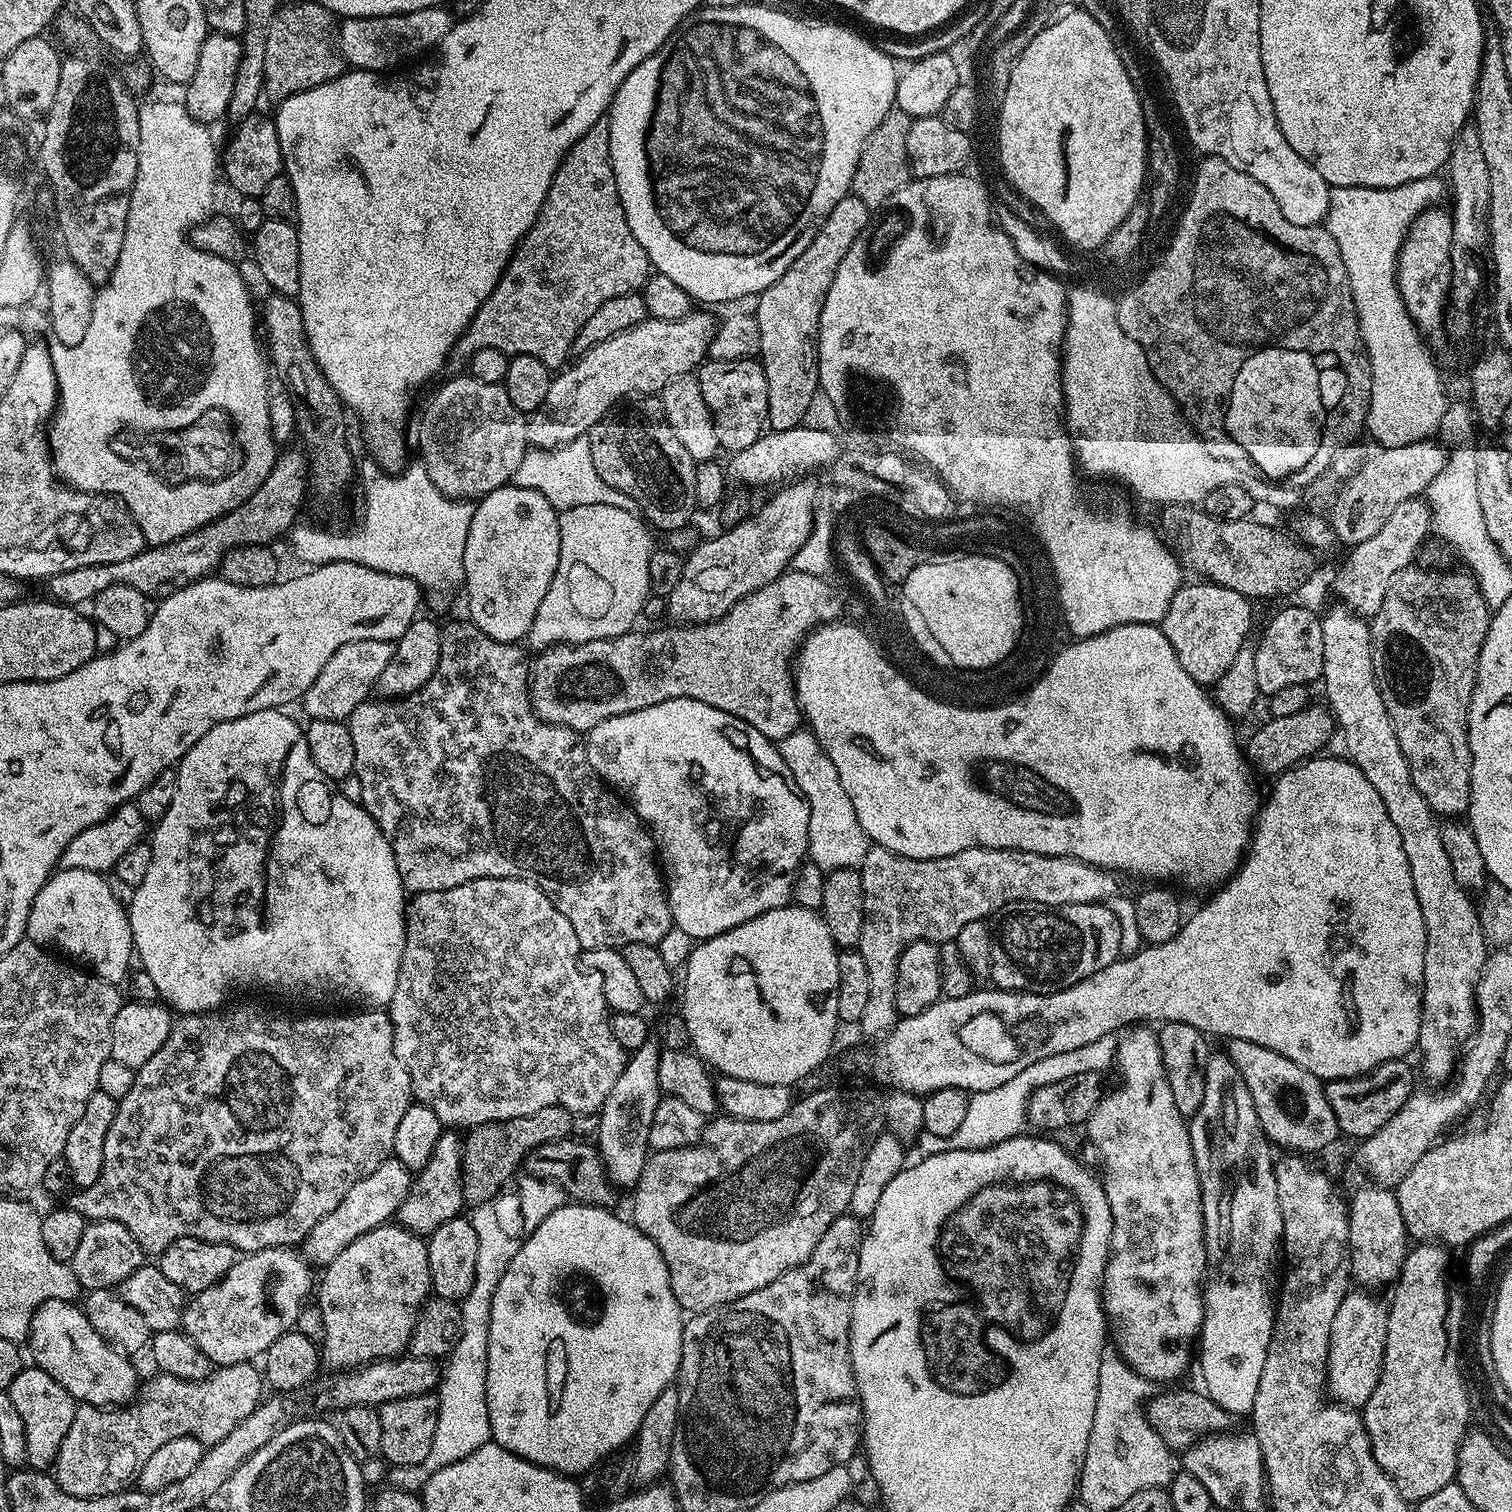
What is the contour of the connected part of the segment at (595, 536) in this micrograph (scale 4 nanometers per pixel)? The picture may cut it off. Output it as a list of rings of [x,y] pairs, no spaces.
[[[574,506],[560,512],[560,557],[558,558],[558,570],[550,582],[550,590],[546,590],[546,598],[542,598],[542,606],[534,614],[532,628],[528,631],[527,639],[532,640],[536,650],[543,650],[552,647],[553,644],[585,644],[591,640],[609,640],[612,636],[622,636],[626,632],[633,631],[632,624],[641,619],[643,603],[650,595],[652,586],[650,572],[650,558],[654,549],[652,543],[653,533],[646,527],[645,521],[635,512],[618,510],[618,506]]]

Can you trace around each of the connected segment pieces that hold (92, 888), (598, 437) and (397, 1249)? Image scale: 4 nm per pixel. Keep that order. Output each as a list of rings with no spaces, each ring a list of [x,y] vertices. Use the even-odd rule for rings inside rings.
[[[73,868],[53,872],[30,906],[26,936],[45,949],[65,952],[60,953],[65,957],[73,956],[68,958],[111,984],[119,985],[134,964],[128,913],[110,894],[108,881],[99,872]]]
[[[644,394],[620,407],[602,417],[586,434],[594,470],[598,470],[606,486],[630,494],[638,502],[639,515],[653,529],[661,528],[664,534],[687,529],[692,515],[698,512],[694,498],[697,461],[686,454],[686,446],[670,430],[659,395]]]
[[[389,1222],[378,1226],[374,1230],[370,1230],[366,1234],[362,1234],[362,1238],[354,1238],[354,1242],[350,1242],[350,1246],[346,1246],[346,1250],[342,1250],[342,1254],[338,1254],[338,1258],[334,1258],[334,1262],[330,1262],[323,1269],[324,1277],[319,1277],[318,1292],[320,1288],[320,1300],[318,1306],[322,1310],[322,1322],[326,1324],[326,1334],[322,1345],[322,1360],[325,1365],[328,1364],[332,1370],[347,1370],[350,1368],[359,1368],[362,1364],[371,1364],[373,1360],[382,1360],[385,1358],[395,1358],[407,1349],[408,1343],[412,1340],[412,1331],[416,1325],[416,1318],[420,1314],[424,1301],[429,1299],[432,1292],[432,1279],[430,1278],[430,1262],[428,1261],[428,1245],[425,1237],[417,1236],[409,1228],[401,1228],[399,1223]]]

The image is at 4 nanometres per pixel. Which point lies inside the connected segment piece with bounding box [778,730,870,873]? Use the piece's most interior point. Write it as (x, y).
(836, 840)

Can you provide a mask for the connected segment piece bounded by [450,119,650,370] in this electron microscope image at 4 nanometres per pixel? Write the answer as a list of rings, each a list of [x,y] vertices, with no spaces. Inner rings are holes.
[[[602,119],[594,122],[594,126],[590,126],[590,130],[586,130],[586,134],[582,134],[582,138],[578,138],[578,142],[574,142],[574,146],[565,154],[564,160],[558,166],[558,170],[550,182],[546,202],[542,202],[542,210],[536,216],[534,226],[522,237],[520,245],[516,247],[512,257],[508,259],[506,270],[500,276],[498,286],[494,286],[490,298],[486,298],[486,302],[482,302],[482,306],[476,311],[472,321],[468,323],[468,329],[456,340],[456,345],[452,347],[450,355],[451,363],[463,365],[471,360],[473,354],[478,350],[493,348],[508,353],[509,357],[533,356],[550,370],[563,369],[569,363],[570,357],[568,355],[574,352],[576,336],[582,330],[582,326],[586,326],[586,318],[590,318],[590,314],[594,314],[594,310],[598,310],[598,306],[602,306],[602,302],[606,302],[610,298],[618,298],[622,294],[630,294],[631,292],[640,292],[644,283],[648,281],[649,275],[650,265],[646,250],[642,250],[642,242],[638,242],[638,238],[634,238],[634,230],[630,230],[630,222],[626,222],[626,214],[622,210],[622,202],[618,194],[618,186],[610,158],[610,126],[607,119]]]

